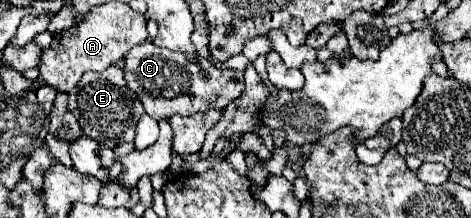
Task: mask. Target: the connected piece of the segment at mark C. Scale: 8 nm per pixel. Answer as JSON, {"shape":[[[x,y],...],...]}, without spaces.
{"shape":[[[152,41],[136,45],[126,53],[124,59],[126,59],[124,79],[128,87],[136,91],[146,113],[156,121],[168,119],[176,113],[194,115],[210,109],[222,111],[226,109],[228,103],[232,103],[244,91],[242,71],[230,71],[230,69],[218,71],[216,67],[210,67],[210,61],[200,59],[198,55],[196,55],[196,61],[192,61],[188,53],[160,49]]]}

